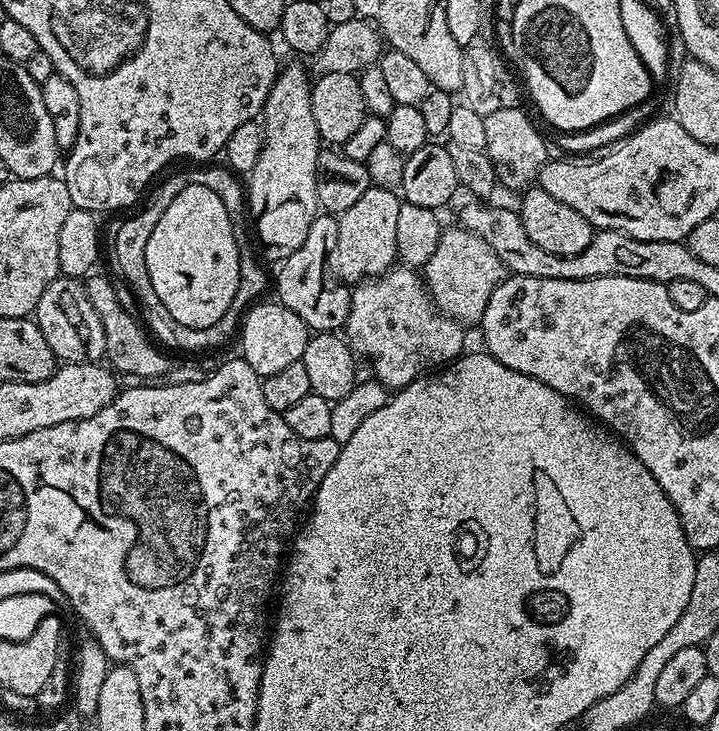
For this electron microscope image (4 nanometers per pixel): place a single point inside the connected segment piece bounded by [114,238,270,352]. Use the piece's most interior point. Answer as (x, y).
(254, 280)

